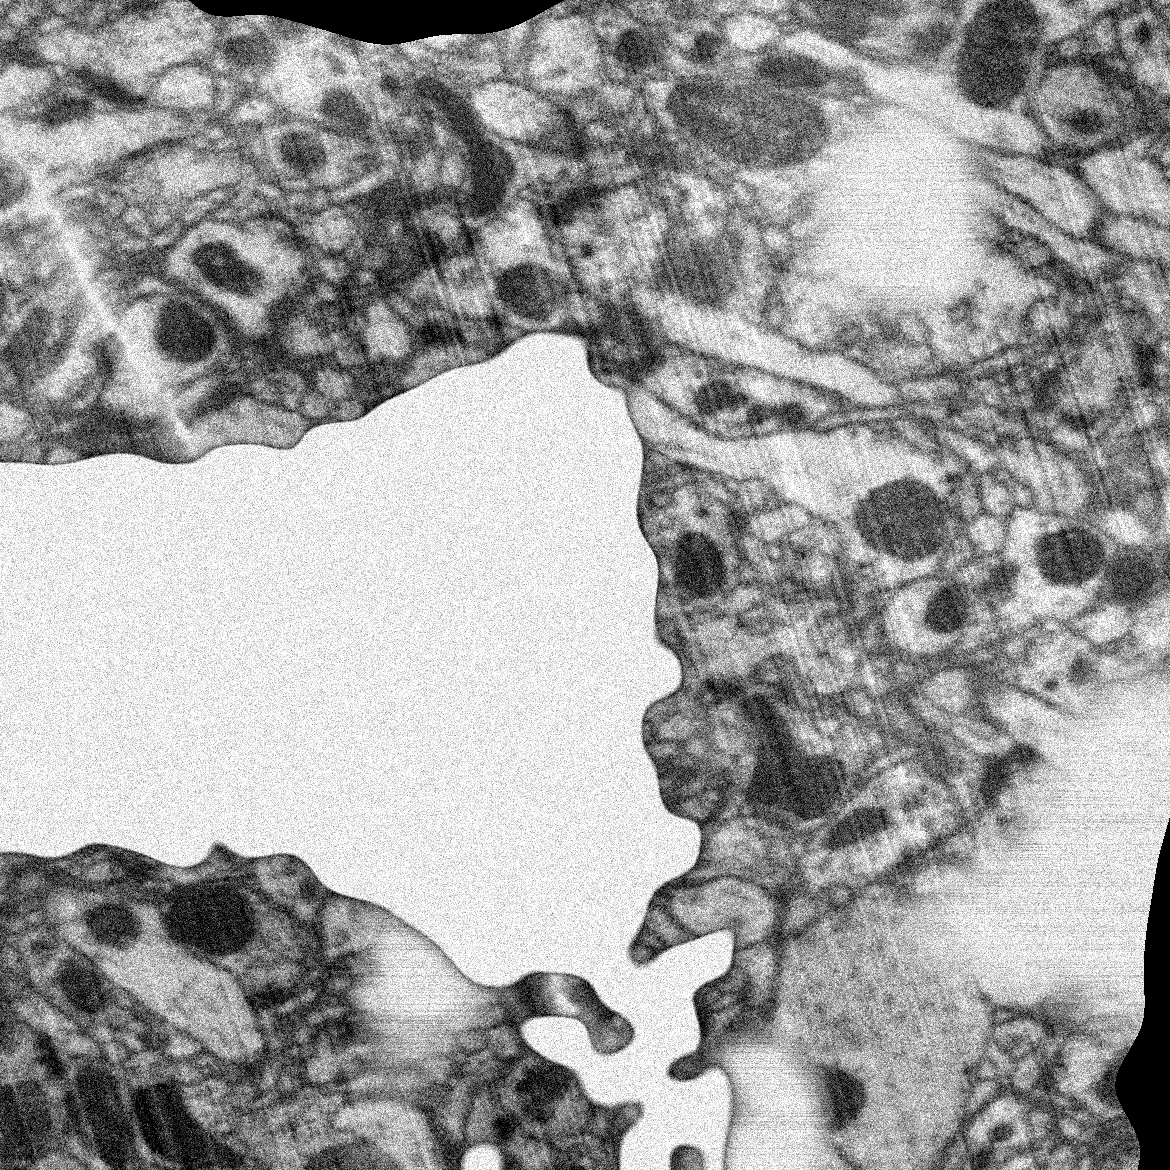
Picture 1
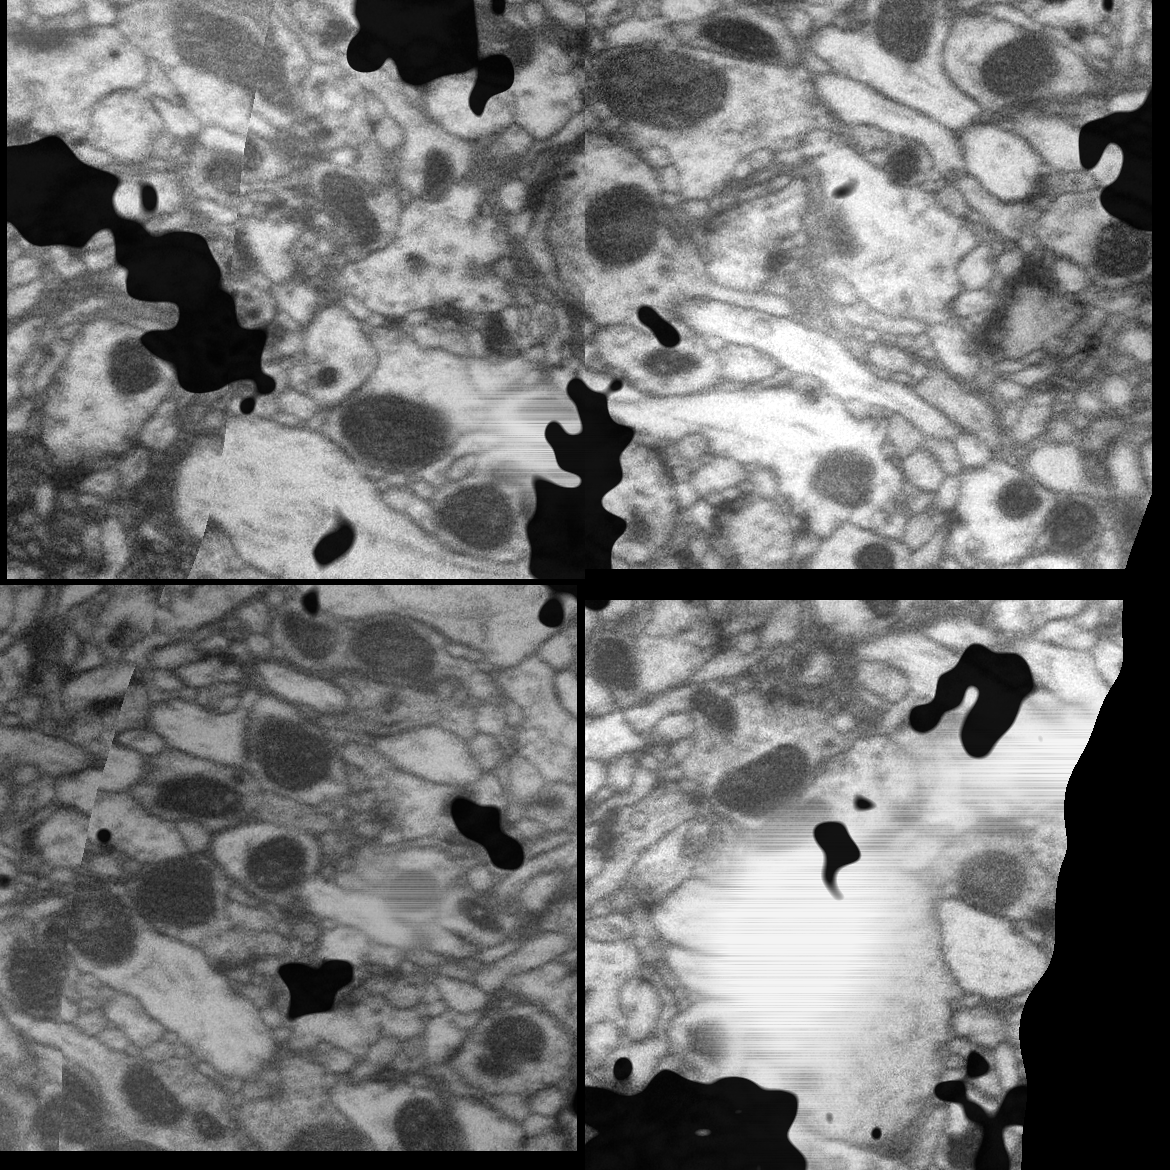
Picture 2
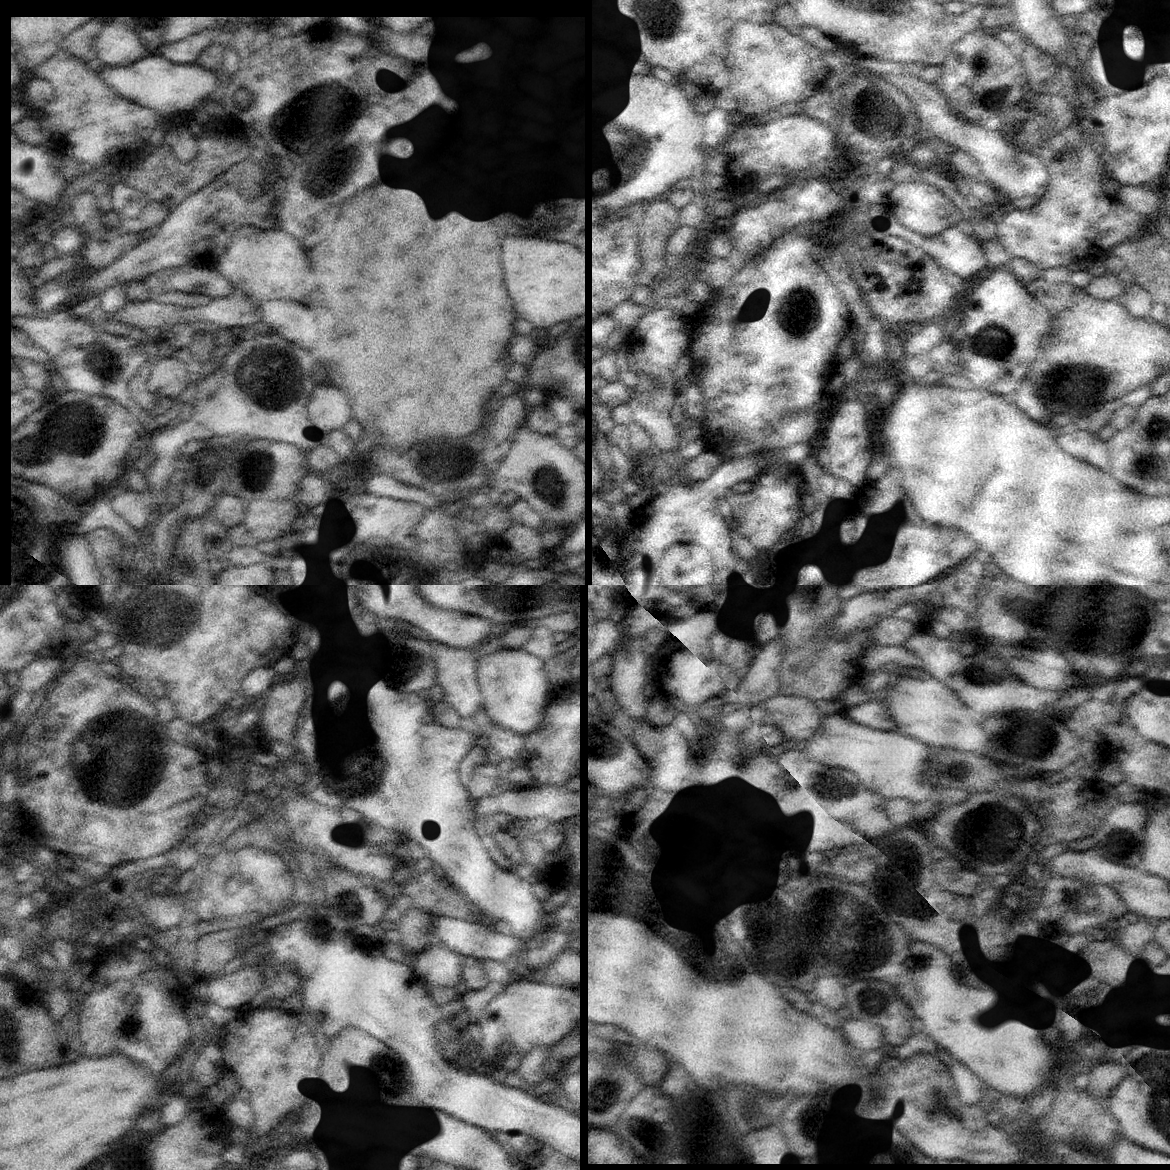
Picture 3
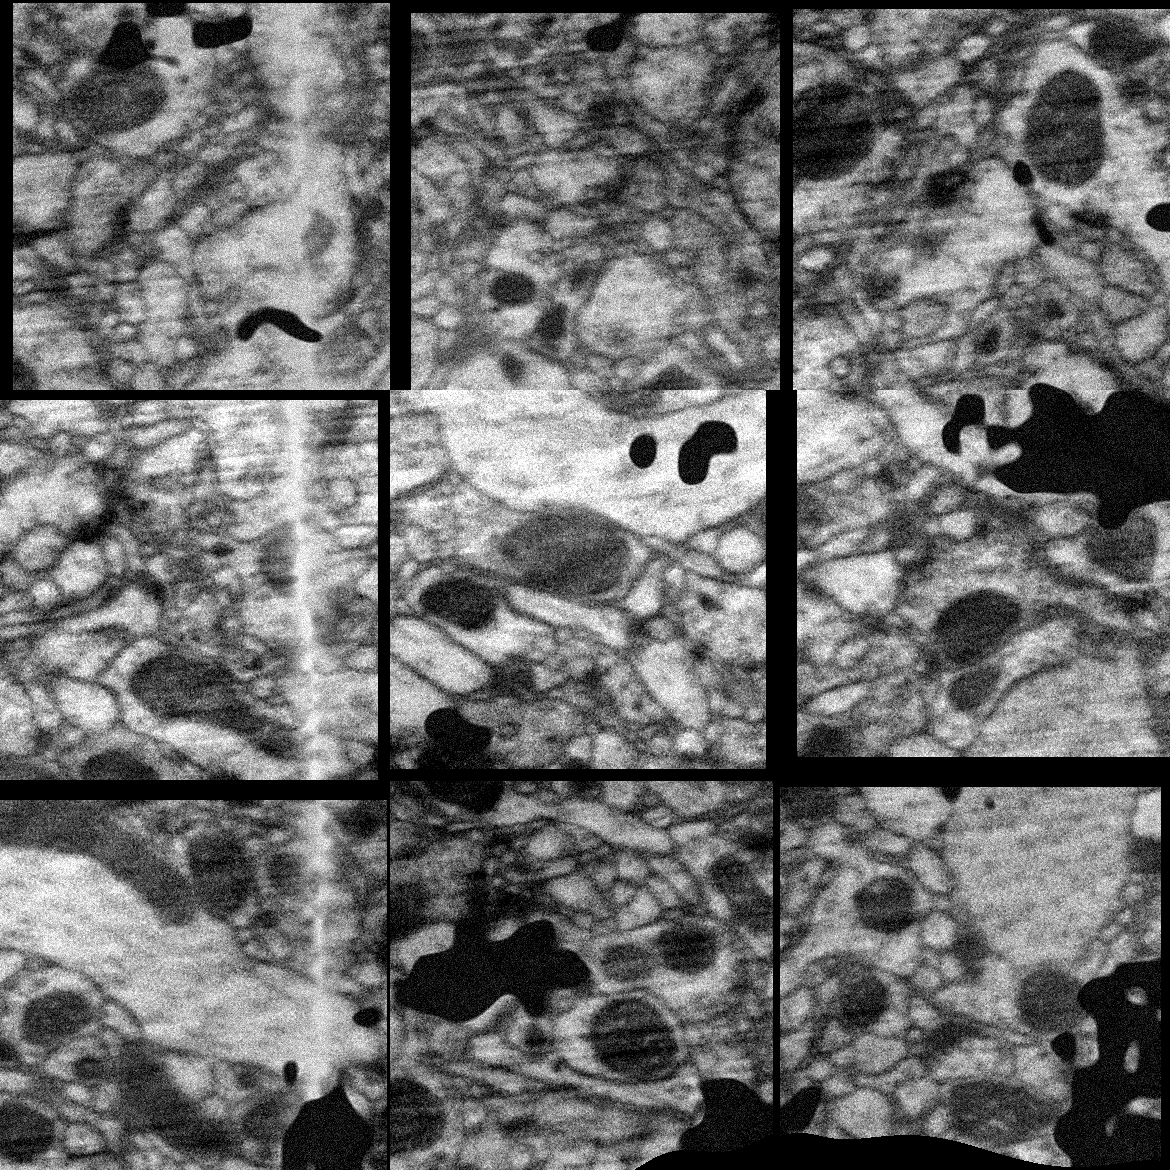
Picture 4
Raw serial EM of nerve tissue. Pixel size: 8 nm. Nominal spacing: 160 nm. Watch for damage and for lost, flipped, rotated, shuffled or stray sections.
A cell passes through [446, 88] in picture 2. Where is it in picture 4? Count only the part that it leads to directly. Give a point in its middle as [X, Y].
[675, 22]

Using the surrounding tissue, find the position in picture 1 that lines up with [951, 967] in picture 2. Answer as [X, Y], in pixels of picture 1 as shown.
[980, 985]

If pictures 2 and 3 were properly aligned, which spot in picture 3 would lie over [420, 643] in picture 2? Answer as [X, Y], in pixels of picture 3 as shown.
[1120, 597]

